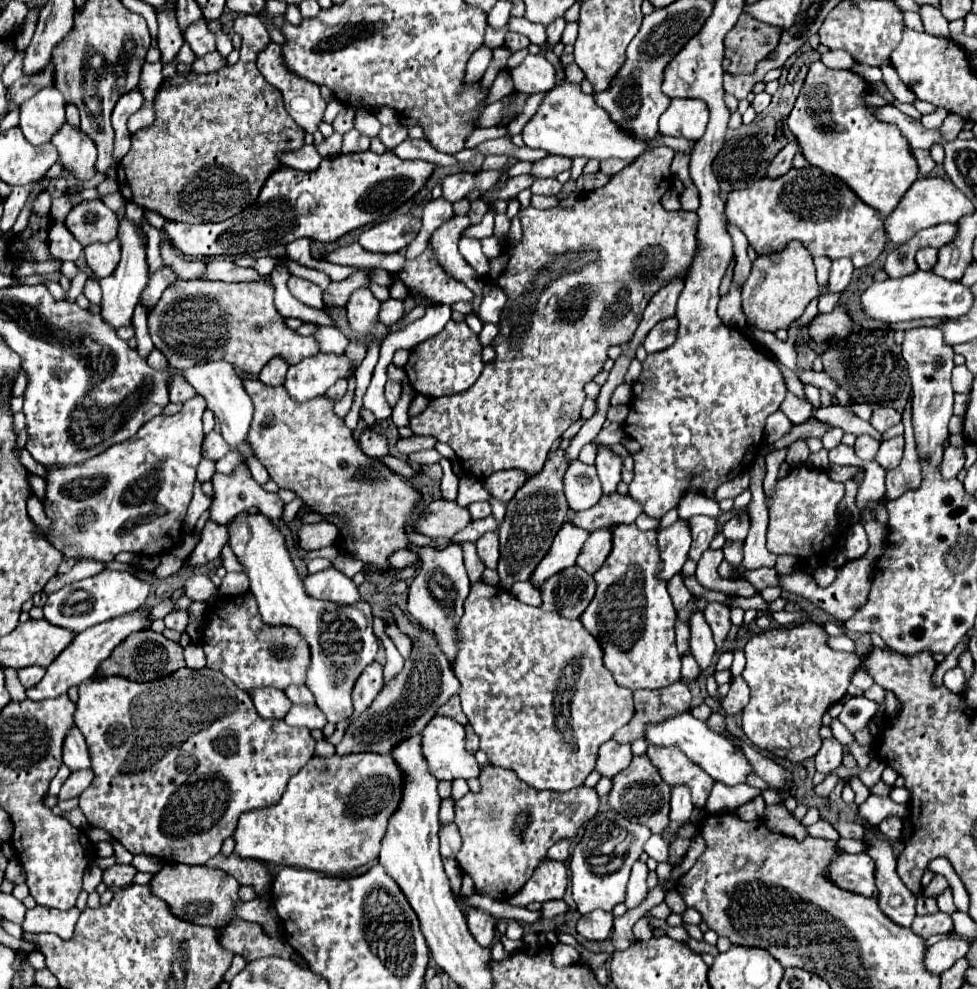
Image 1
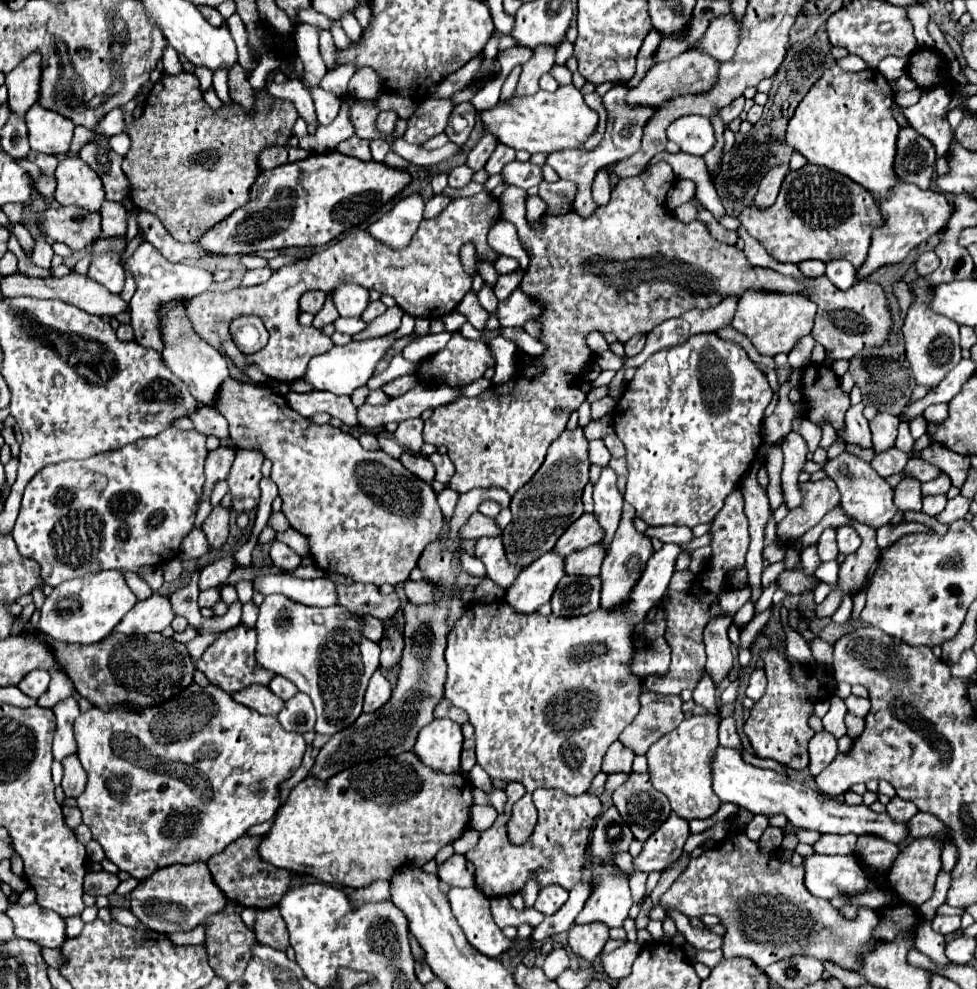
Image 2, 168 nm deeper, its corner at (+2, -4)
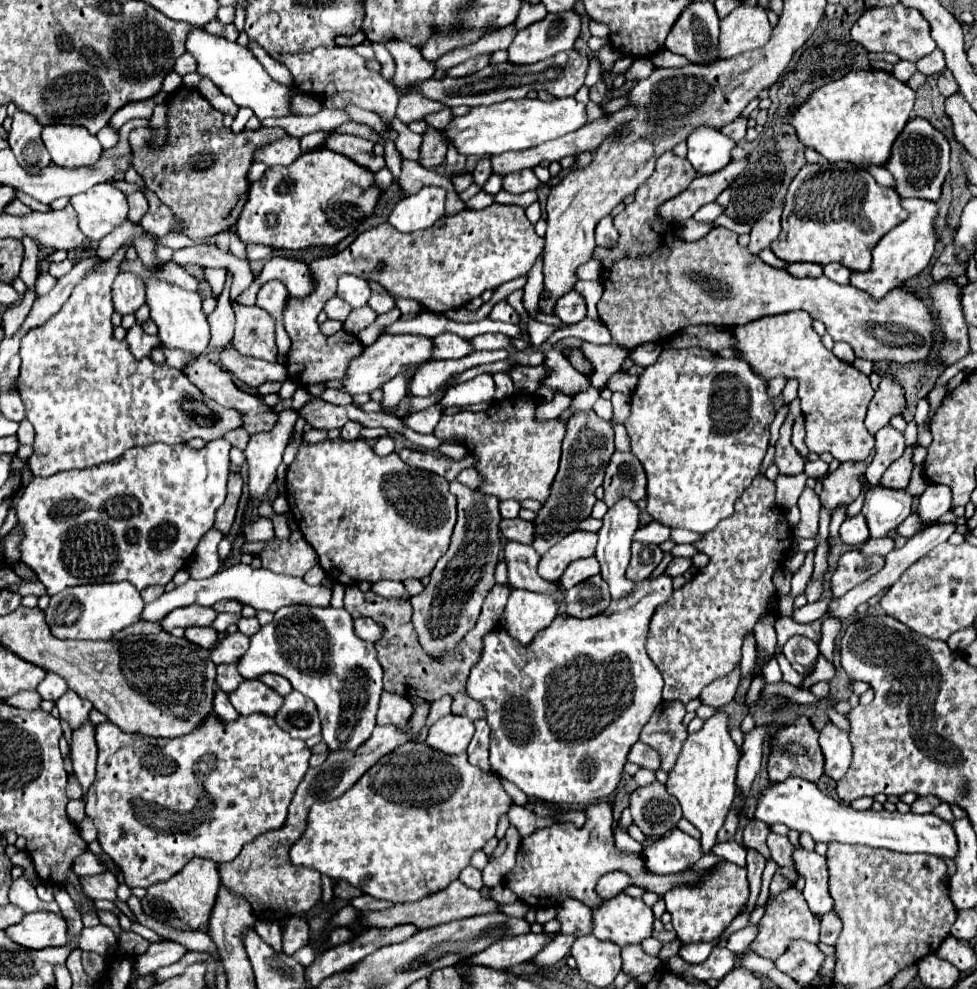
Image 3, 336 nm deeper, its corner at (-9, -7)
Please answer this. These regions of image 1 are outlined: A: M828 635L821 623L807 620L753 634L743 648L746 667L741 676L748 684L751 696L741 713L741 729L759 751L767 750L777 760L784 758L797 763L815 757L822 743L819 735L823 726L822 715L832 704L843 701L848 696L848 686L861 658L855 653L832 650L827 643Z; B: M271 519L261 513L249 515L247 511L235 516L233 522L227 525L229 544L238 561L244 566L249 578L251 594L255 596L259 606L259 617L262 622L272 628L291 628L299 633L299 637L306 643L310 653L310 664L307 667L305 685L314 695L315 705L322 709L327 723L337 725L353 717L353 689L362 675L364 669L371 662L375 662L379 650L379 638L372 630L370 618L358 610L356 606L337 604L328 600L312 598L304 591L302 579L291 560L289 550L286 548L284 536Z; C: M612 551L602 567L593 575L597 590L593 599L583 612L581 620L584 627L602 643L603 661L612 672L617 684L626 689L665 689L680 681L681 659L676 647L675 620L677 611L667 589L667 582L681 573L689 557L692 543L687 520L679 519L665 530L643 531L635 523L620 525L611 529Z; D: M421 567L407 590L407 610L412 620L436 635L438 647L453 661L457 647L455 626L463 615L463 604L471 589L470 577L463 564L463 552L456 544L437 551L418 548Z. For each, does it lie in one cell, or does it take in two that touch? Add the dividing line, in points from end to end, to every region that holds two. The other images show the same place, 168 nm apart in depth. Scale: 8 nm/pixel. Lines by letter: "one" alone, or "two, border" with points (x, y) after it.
A: one
B: one
C: two, border (657, 531), (656, 543), (660, 561), (657, 576), (666, 582)
D: one

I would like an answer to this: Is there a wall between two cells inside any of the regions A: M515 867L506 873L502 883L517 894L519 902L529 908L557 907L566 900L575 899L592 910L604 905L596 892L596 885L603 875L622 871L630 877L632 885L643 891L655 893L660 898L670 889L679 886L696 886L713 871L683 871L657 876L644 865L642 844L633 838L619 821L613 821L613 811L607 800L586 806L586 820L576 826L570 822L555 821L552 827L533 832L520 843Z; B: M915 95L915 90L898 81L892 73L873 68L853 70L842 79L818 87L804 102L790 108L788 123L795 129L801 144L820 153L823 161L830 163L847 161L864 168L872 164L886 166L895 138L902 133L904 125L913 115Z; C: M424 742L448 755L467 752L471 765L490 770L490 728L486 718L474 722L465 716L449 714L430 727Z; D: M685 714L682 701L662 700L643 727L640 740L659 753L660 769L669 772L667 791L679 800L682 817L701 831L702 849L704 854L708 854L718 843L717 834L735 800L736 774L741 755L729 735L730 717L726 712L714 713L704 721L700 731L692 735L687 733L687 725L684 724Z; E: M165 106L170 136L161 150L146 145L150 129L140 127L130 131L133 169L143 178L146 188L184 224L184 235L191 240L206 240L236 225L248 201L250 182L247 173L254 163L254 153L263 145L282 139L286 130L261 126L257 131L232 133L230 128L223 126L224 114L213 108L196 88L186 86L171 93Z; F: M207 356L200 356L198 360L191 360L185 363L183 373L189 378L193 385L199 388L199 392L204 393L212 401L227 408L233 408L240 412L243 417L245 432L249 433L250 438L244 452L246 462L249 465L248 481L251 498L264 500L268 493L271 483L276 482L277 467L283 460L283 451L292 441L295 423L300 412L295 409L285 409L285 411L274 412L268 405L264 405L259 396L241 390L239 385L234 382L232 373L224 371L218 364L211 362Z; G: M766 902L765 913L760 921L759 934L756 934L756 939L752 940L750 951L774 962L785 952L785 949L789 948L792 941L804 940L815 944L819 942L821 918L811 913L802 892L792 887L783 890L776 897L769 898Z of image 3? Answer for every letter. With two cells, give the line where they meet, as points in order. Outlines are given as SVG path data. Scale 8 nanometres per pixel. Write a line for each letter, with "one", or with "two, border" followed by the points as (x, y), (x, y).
A: two, border (614, 822), (612, 824), (612, 831), (615, 844), (623, 851), (641, 854)
B: one
C: two, border (474, 722), (473, 734), (465, 749), (466, 751)
D: two, border (688, 734), (682, 744), (682, 749), (678, 754), (674, 767), (669, 772)
E: one
F: two, border (278, 412), (274, 424), (268, 430), (254, 432), (250, 436)
G: one

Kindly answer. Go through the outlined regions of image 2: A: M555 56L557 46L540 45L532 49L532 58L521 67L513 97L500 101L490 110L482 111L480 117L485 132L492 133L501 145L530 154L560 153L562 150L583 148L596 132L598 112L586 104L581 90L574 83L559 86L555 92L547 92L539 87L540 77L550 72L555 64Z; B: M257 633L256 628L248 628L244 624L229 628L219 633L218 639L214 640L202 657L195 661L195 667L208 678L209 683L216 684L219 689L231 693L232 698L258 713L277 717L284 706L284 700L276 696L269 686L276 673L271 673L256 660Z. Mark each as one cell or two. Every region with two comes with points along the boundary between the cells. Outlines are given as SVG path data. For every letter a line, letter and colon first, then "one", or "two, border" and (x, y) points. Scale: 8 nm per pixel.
A: two, border (541, 89), (533, 94), (513, 97)
B: two, border (266, 687), (264, 685), (252, 684), (231, 694)

